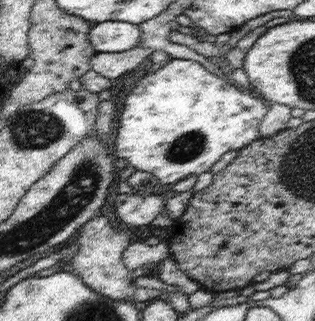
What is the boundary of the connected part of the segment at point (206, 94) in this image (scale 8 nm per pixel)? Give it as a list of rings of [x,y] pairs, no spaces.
[[[171,58],[164,67],[143,77],[139,85],[127,95],[123,111],[116,122],[115,155],[127,159],[139,171],[152,173],[163,185],[175,184],[188,176],[209,171],[223,153],[238,151],[259,138],[259,126],[267,110],[261,97],[252,90],[217,77],[197,61]]]

